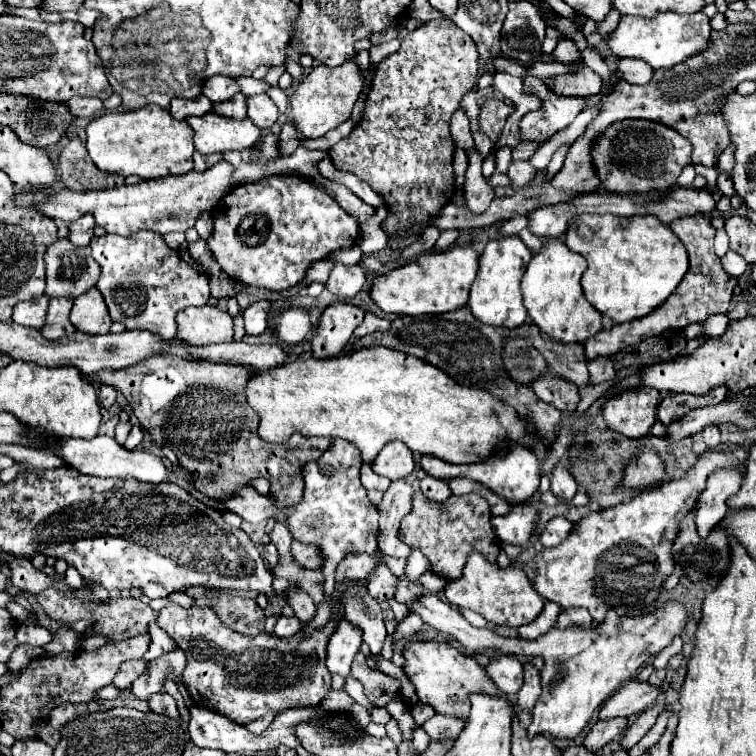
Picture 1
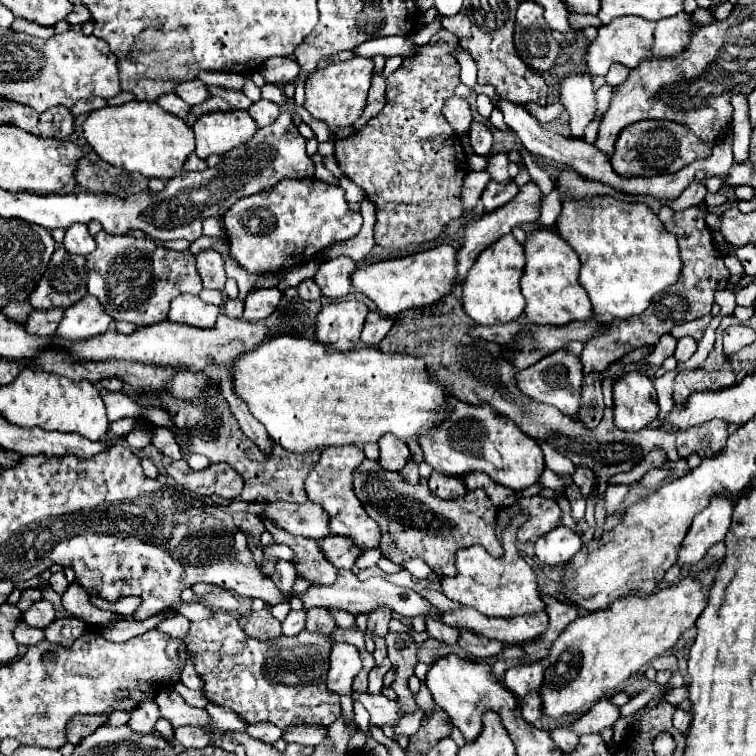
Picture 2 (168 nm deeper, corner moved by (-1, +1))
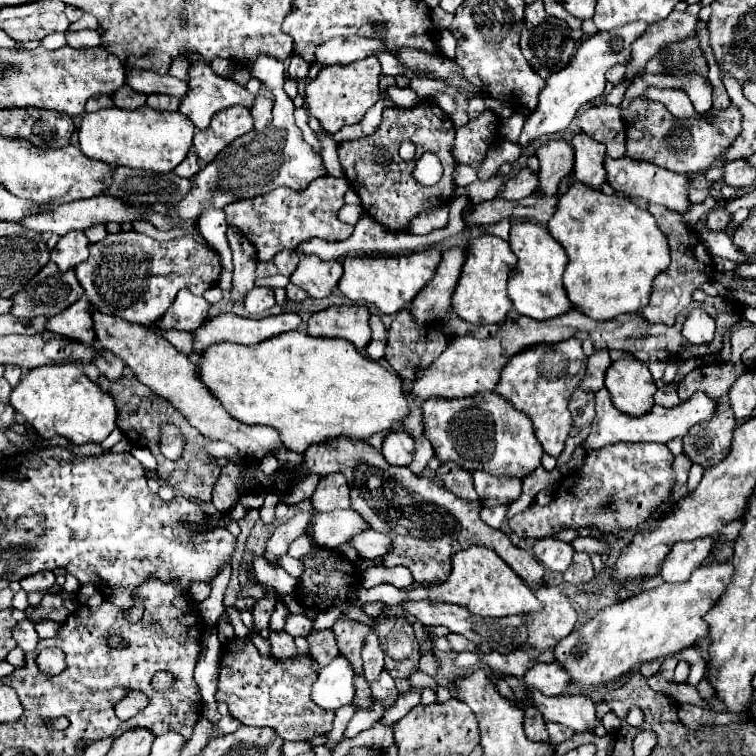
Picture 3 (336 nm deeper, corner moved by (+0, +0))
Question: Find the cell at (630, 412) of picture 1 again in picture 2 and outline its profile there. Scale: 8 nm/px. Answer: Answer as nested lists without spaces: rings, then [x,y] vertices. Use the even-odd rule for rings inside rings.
[[[629,373],[613,385],[615,425],[623,431],[641,431],[657,419],[657,393],[645,373]]]

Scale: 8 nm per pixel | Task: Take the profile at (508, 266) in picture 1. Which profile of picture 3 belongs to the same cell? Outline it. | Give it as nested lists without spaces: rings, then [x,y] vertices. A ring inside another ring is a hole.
[[[478,236],[466,242],[466,262],[460,272],[454,296],[452,296],[452,312],[470,324],[502,324],[512,304],[506,290],[506,280],[510,270],[514,270],[516,256],[510,250],[510,244],[496,236]]]

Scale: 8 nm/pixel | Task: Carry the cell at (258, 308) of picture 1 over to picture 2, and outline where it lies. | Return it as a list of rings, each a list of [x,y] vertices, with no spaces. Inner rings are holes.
[[[271,287],[271,289],[257,289],[257,291],[249,293],[247,299],[245,299],[243,319],[251,321],[251,323],[267,319],[275,311],[279,299],[281,299],[281,291],[275,289],[275,287]]]

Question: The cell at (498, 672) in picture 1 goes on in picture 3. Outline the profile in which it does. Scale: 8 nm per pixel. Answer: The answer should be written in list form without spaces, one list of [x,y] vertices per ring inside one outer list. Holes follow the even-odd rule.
[[[558,662],[536,664],[522,678],[526,690],[540,690],[546,696],[560,696],[566,692],[570,678],[564,668],[558,668]]]

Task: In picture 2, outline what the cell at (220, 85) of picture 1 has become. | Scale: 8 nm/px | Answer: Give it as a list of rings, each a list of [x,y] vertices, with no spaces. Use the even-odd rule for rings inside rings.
[[[201,79],[179,83],[179,87],[175,87],[175,93],[189,105],[199,105],[207,99],[207,95],[211,95],[211,91],[207,91],[207,83],[203,83]]]

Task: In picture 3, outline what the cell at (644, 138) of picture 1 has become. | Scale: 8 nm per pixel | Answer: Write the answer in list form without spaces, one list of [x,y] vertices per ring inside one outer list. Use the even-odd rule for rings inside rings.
[[[636,98],[624,110],[624,120],[630,120],[626,134],[626,148],[628,148],[626,156],[630,158],[634,156],[634,160],[652,162],[676,174],[692,174],[708,170],[742,132],[742,114],[734,106],[726,110],[712,108],[712,124],[710,124],[706,118],[678,120],[670,114],[670,110],[662,102]]]

